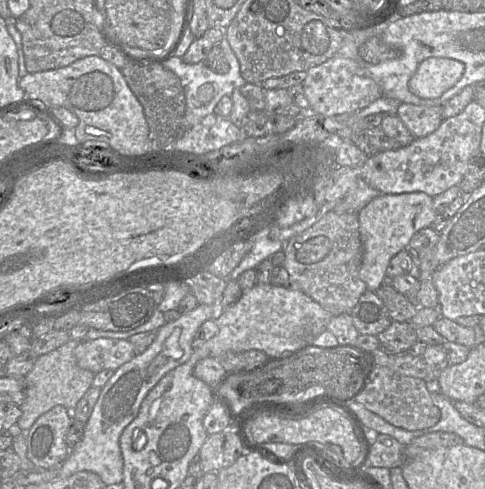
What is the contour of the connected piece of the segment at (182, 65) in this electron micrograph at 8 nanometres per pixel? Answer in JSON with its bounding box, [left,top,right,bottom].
[164,36,247,136]

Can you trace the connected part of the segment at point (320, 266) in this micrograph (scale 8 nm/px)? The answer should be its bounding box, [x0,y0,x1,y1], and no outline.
[283,211,367,316]

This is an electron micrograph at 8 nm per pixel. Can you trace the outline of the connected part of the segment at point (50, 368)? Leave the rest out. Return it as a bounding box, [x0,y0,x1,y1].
[17,339,95,431]

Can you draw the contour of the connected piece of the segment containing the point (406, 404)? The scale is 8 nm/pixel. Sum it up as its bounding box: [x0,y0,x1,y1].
[352,366,441,431]

